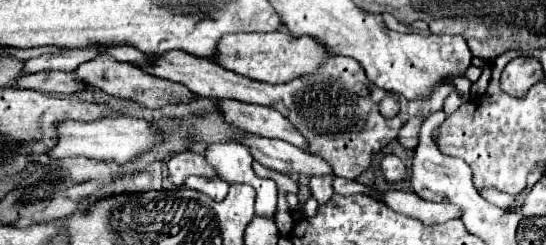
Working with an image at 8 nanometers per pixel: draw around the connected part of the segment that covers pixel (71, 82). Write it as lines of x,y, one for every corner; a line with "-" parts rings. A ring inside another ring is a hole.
62,71
20,75
16,79
16,85
20,89
36,89
42,93
64,93
64,95
82,91
86,87
82,81
74,79
74,73
62,73

